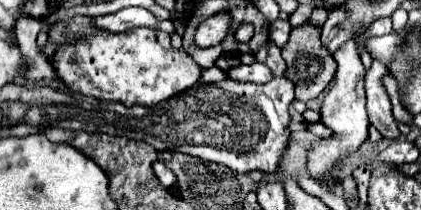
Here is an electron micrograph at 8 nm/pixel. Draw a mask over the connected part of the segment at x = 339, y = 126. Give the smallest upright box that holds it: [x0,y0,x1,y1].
[309,39,369,177]

